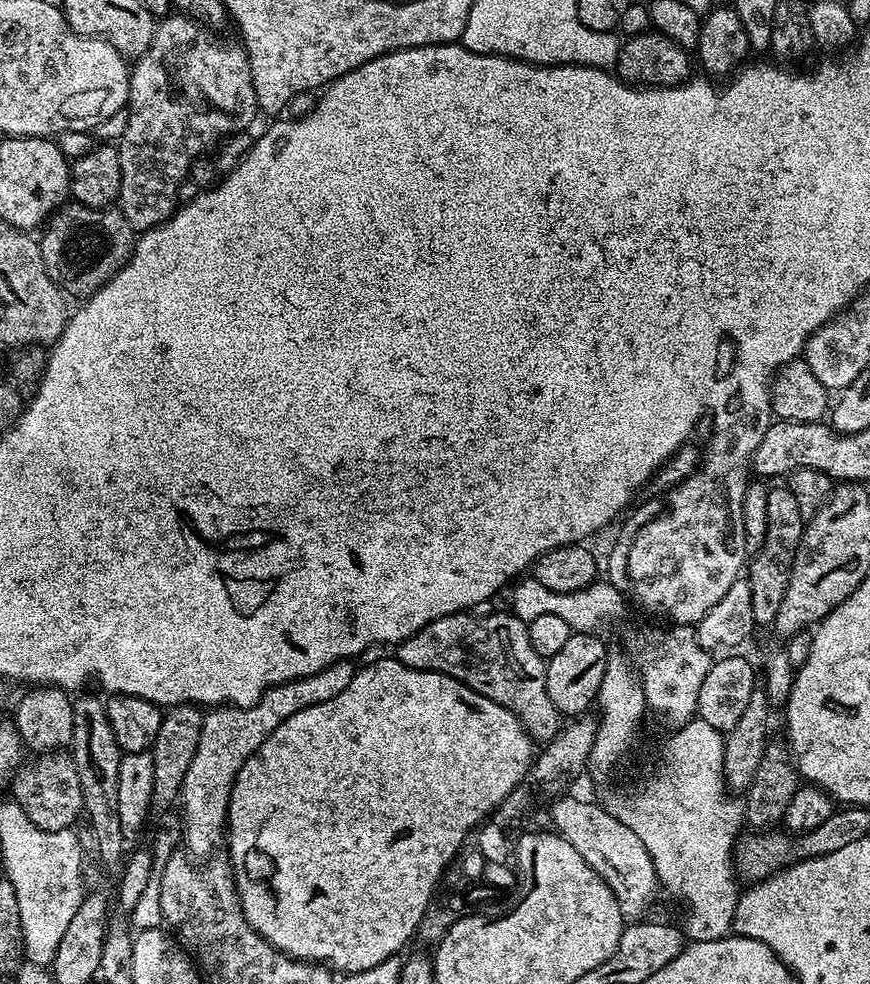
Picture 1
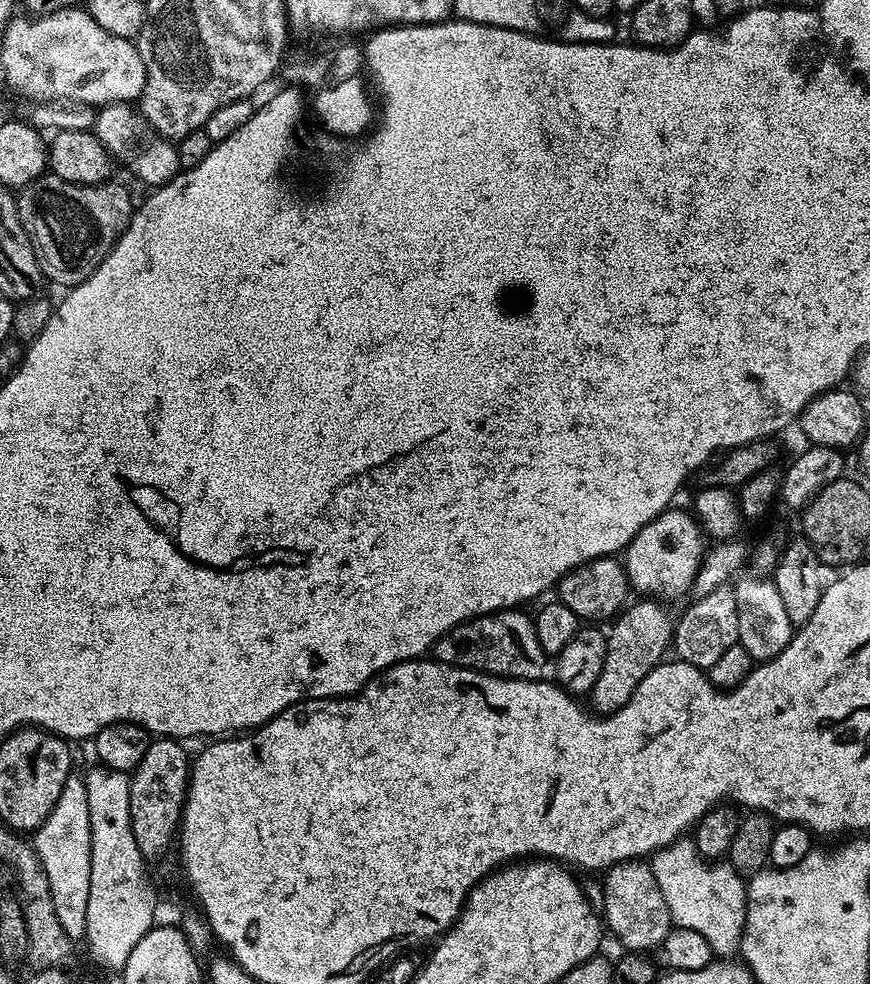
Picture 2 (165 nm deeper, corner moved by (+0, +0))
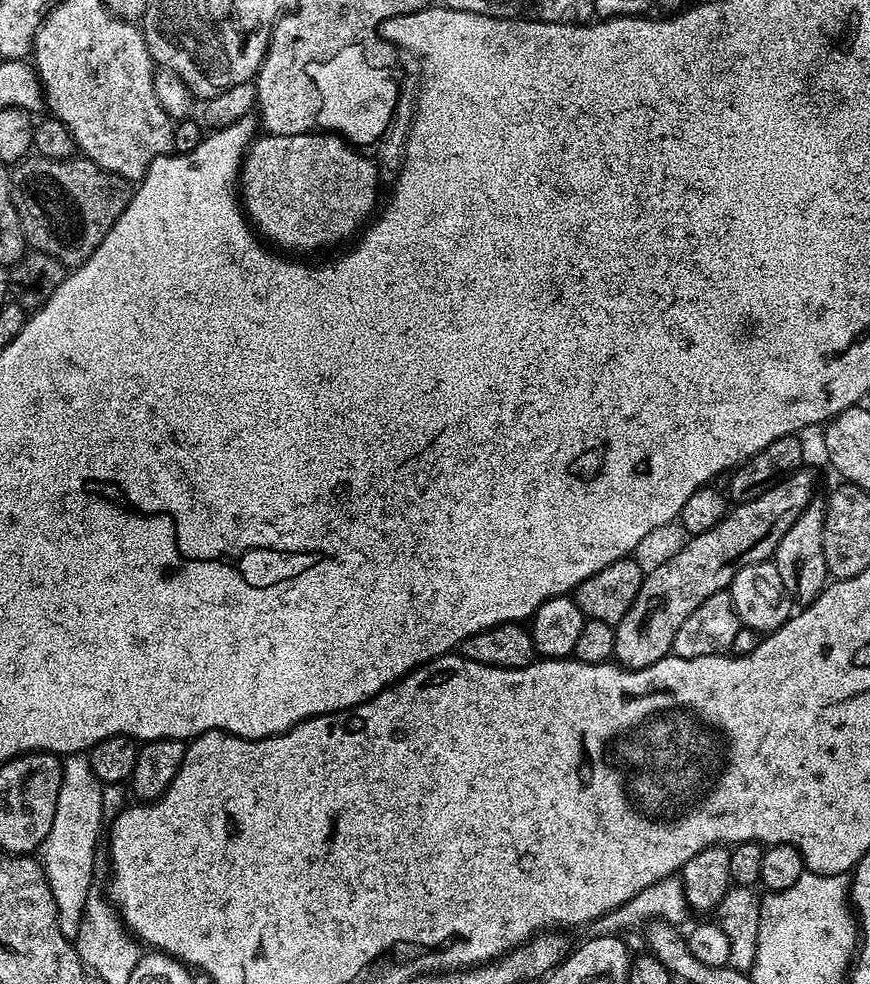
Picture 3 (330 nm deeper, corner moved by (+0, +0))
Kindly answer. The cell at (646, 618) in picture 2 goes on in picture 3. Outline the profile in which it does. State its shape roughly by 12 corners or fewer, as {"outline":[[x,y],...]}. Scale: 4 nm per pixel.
{"outline":[[790,474],[657,568],[614,625],[615,663],[669,655],[678,626],[776,555],[817,495]]}

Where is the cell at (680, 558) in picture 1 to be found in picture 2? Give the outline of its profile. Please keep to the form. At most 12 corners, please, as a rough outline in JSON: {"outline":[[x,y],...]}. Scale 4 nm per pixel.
{"outline":[[666,510],[622,556],[644,598],[693,591],[706,555],[691,511]]}

